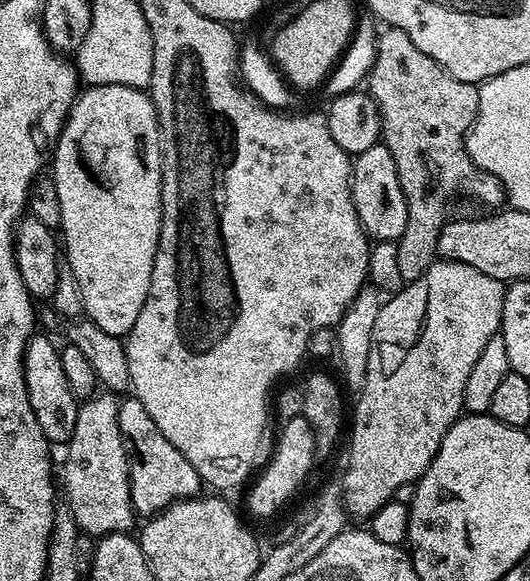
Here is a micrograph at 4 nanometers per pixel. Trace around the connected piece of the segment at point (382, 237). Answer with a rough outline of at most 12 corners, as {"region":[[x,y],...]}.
{"region":[[393,153],[354,156],[351,200],[375,241],[398,241],[407,220]]}

